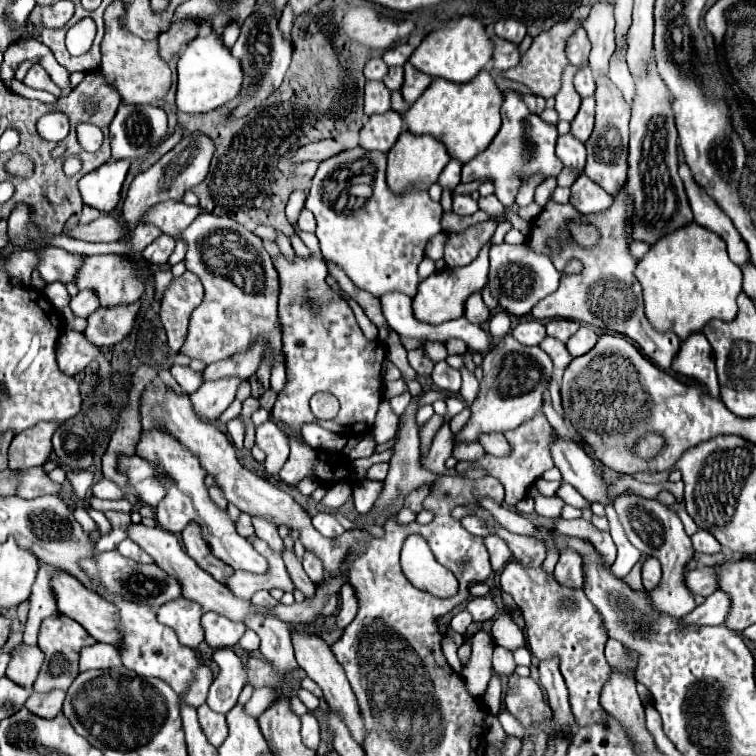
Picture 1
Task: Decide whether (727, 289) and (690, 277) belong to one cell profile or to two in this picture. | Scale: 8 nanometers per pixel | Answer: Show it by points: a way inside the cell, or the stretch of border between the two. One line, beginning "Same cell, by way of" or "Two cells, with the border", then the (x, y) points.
Same cell, by way of (709, 286)

